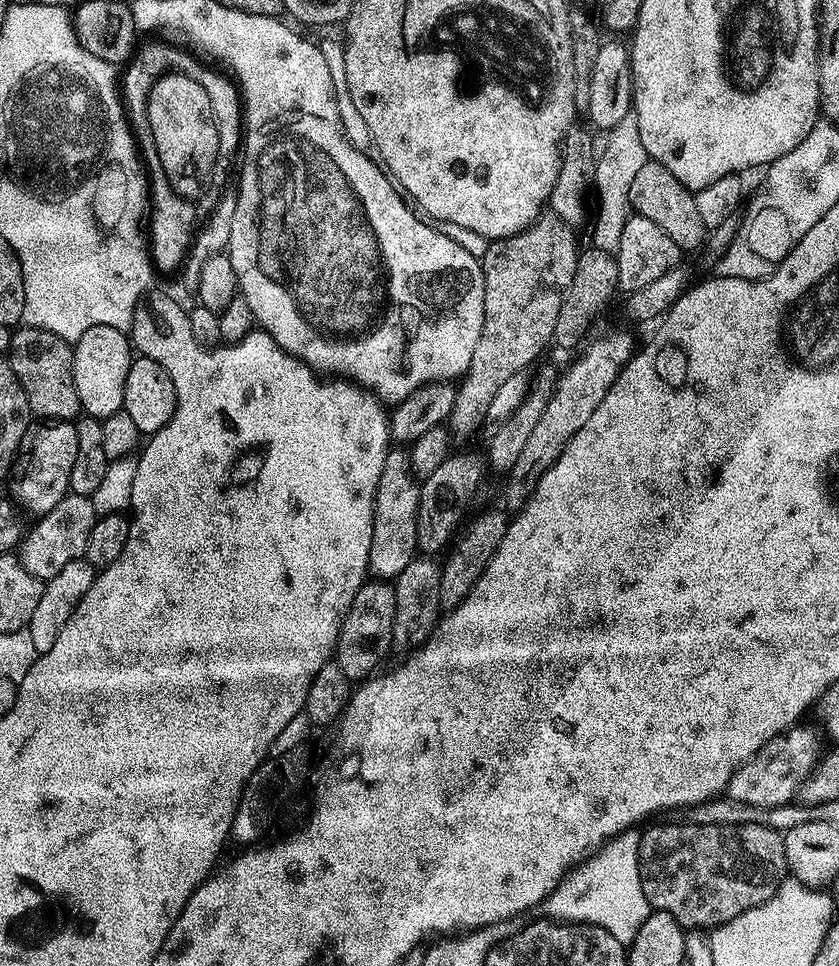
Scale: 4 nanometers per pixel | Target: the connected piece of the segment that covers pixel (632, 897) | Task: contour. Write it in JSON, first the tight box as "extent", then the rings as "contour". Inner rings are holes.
{"extent":[542,830,650,946],"contour":[[[636,830],[619,832],[611,840],[604,841],[587,858],[579,861],[557,885],[547,900],[542,904],[547,915],[557,922],[571,922],[573,924],[593,924],[618,938],[618,942],[625,946],[632,943],[634,934],[646,922],[650,907],[642,892],[642,882],[639,881],[639,840],[641,833]]]}

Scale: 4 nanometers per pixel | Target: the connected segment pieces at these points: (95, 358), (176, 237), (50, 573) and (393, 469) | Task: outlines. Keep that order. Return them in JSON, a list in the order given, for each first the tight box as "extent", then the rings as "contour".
[{"extent":[72,326,134,422],"contour":[[[90,326],[82,338],[74,342],[72,369],[74,390],[78,390],[81,413],[103,422],[110,414],[121,411],[126,394],[126,374],[134,359],[134,349],[129,333],[114,326]]]},{"extent":[142,144,198,273],"contour":[[[148,144],[147,150],[142,153],[142,160],[146,165],[146,179],[150,185],[150,255],[152,262],[157,273],[172,272],[175,268],[177,271],[188,259],[188,250],[192,247],[192,241],[198,231],[198,220],[196,224],[197,205],[191,200],[183,200],[172,189],[166,178],[166,170],[162,170],[162,162],[158,159],[158,150],[154,144]]]},{"extent":[18,495,97,582],"contour":[[[66,495],[54,510],[39,517],[32,529],[23,533],[18,545],[18,555],[22,566],[34,574],[34,578],[47,582],[70,562],[81,559],[86,550],[86,542],[90,542],[90,530],[94,530],[97,515],[91,499],[86,496]]]},{"extent":[368,447,420,582],"contour":[[[393,447],[386,454],[386,462],[382,462],[382,474],[378,477],[378,486],[376,487],[376,497],[374,498],[374,534],[370,538],[370,562],[368,563],[369,573],[373,577],[379,578],[385,582],[395,581],[398,574],[402,574],[402,570],[406,570],[406,566],[410,566],[410,562],[417,559],[418,545],[416,539],[418,538],[418,522],[416,521],[416,515],[418,514],[418,506],[420,505],[420,489],[418,487],[417,477],[412,475],[412,464],[408,460],[407,451],[402,447]]]}]

